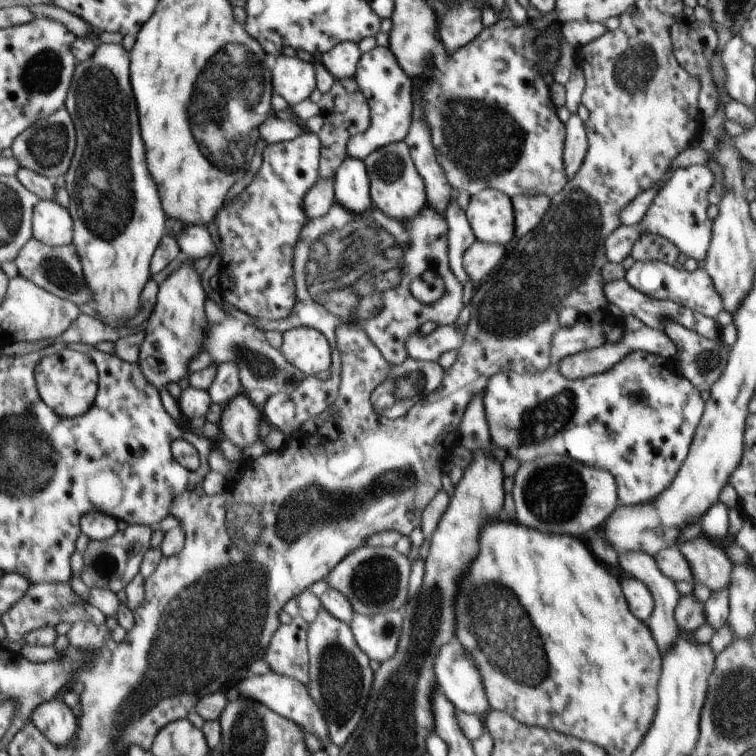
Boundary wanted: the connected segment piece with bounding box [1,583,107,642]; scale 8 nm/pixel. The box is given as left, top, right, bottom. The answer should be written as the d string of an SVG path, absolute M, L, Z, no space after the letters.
M33 583L29 585L29 592L1 616L1 622L6 629L8 640L20 642L27 634L40 627L55 627L60 622L74 624L78 621L100 625L105 624L106 618L103 612L76 594L68 583Z

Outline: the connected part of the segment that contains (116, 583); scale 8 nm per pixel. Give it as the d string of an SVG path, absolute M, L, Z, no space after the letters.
M128 525L106 541L92 540L83 552L84 569L80 576L90 588L101 588L118 594L137 577L144 554L152 548L153 529L146 525Z

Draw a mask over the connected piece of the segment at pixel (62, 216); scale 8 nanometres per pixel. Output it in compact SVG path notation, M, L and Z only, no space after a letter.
M41 200L33 210L33 237L48 246L73 244L74 220L69 210L53 200Z

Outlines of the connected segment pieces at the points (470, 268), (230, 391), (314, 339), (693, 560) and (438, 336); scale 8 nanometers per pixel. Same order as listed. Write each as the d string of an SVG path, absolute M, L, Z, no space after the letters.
M476 241L464 252L462 264L470 281L478 285L485 280L504 256L505 246Z
M222 362L217 365L216 378L208 388L212 403L225 404L238 393L243 392L236 362Z
M296 327L283 332L281 352L307 376L316 376L331 367L331 346L318 330Z
M703 534L679 544L679 549L690 562L695 583L708 586L711 592L729 588L733 562L727 557L725 549Z
M454 324L440 325L428 335L416 330L406 340L405 347L410 358L436 362L444 352L458 350L464 343L464 336L465 332Z

